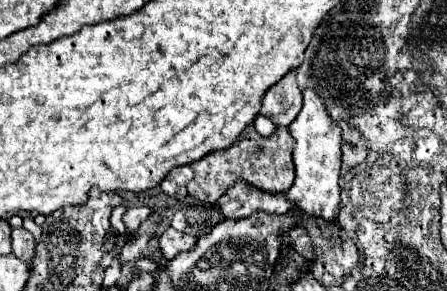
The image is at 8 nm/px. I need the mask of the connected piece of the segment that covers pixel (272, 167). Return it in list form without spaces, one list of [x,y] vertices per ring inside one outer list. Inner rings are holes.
[[[249,126],[245,130],[245,144],[247,144],[245,148],[241,148],[239,144],[233,144],[225,150],[215,150],[215,152],[203,156],[201,160],[193,162],[191,168],[193,168],[195,176],[187,184],[189,196],[193,196],[201,202],[215,204],[225,194],[225,190],[235,184],[237,178],[243,178],[251,186],[257,186],[267,192],[285,192],[285,188],[291,188],[291,184],[295,180],[293,160],[291,160],[295,140],[285,126],[277,126],[275,134],[271,134],[269,138],[259,136],[255,132],[255,128]]]

